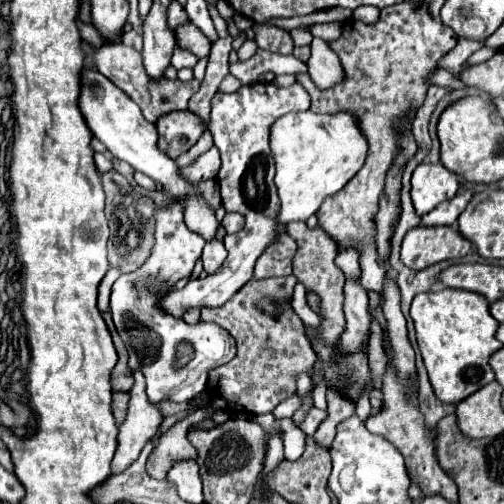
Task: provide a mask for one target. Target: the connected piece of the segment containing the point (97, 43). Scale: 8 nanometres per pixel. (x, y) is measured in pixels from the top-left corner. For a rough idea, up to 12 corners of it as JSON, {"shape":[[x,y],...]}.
{"shape":[[79,19],[76,23],[82,40],[94,48],[102,45],[102,38],[92,25]]}

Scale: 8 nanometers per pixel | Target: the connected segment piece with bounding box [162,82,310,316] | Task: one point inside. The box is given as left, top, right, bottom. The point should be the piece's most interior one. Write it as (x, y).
(239, 122)

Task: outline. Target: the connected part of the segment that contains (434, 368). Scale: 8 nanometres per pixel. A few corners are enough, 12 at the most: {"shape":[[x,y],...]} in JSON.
{"shape":[[418,294],[410,316],[440,402],[494,380],[480,294]]}

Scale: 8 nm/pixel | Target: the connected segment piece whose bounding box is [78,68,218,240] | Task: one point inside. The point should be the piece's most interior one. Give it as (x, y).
(112, 118)

